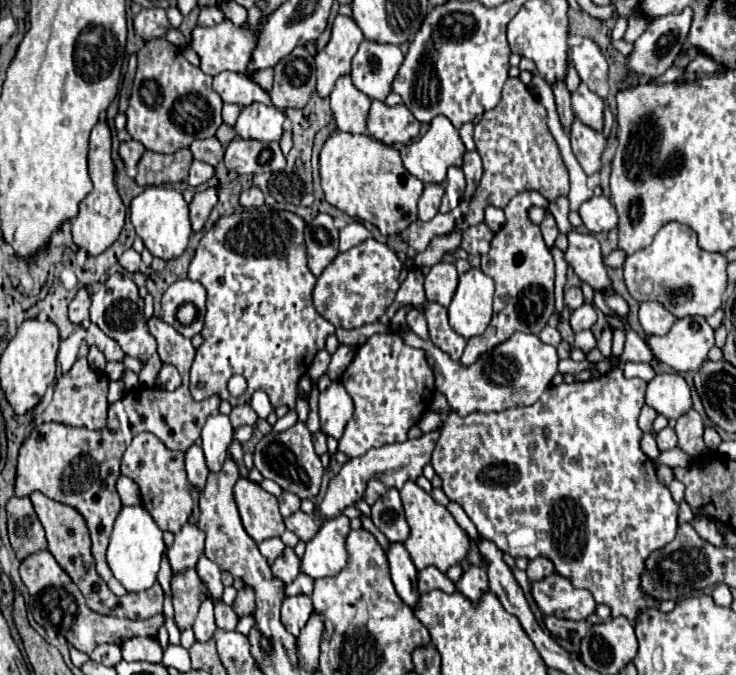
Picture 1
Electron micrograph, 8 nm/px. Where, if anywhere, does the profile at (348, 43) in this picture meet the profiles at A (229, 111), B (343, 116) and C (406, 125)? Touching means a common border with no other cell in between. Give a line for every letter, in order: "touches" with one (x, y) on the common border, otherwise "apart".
A: apart
B: touches (336, 81)
C: apart

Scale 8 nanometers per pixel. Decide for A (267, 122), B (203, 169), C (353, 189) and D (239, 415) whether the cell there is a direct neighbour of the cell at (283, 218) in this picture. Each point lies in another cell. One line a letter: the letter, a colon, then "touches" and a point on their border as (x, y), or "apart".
A: apart
B: apart
C: apart
D: touches (241, 403)

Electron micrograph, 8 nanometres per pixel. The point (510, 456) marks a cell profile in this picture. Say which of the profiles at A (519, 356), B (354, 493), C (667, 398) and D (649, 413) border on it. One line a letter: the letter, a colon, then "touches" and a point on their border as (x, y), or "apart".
A: touches (500, 411)
B: touches (435, 445)
C: touches (644, 393)
D: touches (637, 420)

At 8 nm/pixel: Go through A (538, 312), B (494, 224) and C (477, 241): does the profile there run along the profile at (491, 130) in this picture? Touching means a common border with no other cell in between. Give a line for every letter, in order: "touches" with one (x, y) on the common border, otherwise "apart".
A: touches (524, 191)
B: touches (491, 205)
C: touches (473, 225)

